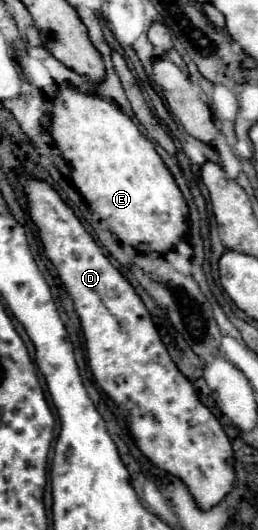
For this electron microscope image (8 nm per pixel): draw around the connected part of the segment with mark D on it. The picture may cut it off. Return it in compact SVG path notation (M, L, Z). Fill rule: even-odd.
M22 177L22 187L44 251L74 299L96 383L128 417L140 451L160 469L180 477L202 509L214 507L234 483L234 453L220 421L198 401L190 381L172 363L142 299L112 267L72 209L44 181Z

